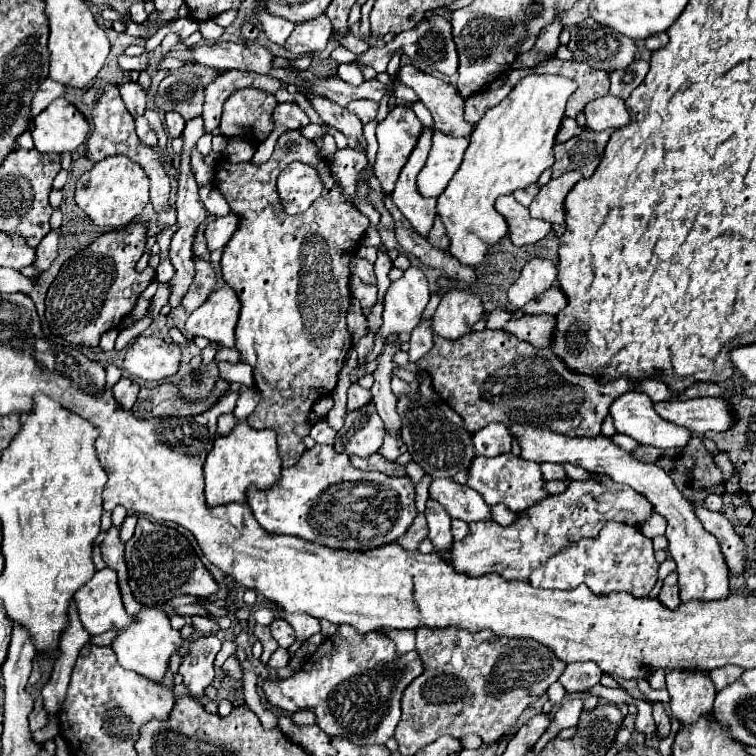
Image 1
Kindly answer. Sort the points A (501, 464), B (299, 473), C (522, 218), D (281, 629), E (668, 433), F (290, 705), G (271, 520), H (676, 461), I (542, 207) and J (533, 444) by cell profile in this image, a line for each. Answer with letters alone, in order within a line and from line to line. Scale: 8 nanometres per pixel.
A
B G
C
D
E
F
H
I
J

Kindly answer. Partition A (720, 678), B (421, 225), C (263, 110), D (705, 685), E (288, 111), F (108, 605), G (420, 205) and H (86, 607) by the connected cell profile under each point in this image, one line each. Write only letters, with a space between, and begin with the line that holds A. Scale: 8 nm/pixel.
A
B G
C
D
E
F H

